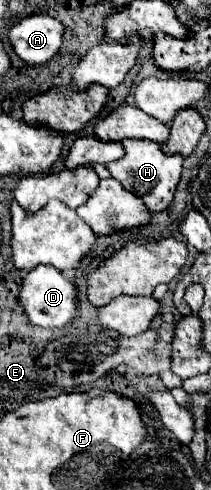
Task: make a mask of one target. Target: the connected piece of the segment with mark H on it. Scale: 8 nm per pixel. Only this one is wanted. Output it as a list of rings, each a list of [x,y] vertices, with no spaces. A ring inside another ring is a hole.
[[[124,139],[122,145],[126,149],[124,159],[114,161],[114,163],[108,163],[106,169],[110,171],[110,175],[116,181],[120,181],[124,185],[124,189],[128,189],[134,195],[138,195],[152,213],[166,211],[172,205],[176,187],[180,183],[184,157],[182,155],[168,157],[168,155],[164,155],[164,151],[160,151],[160,145],[158,143],[148,141],[148,139]]]

